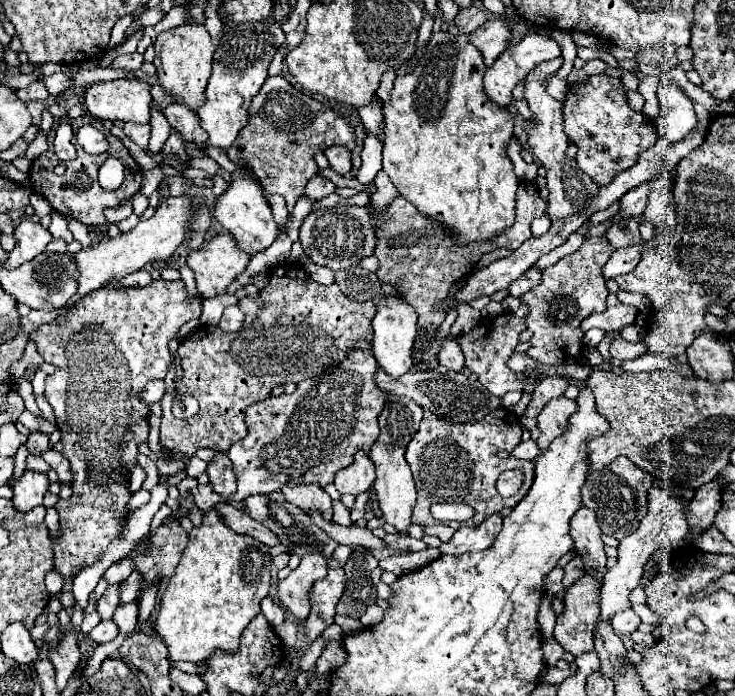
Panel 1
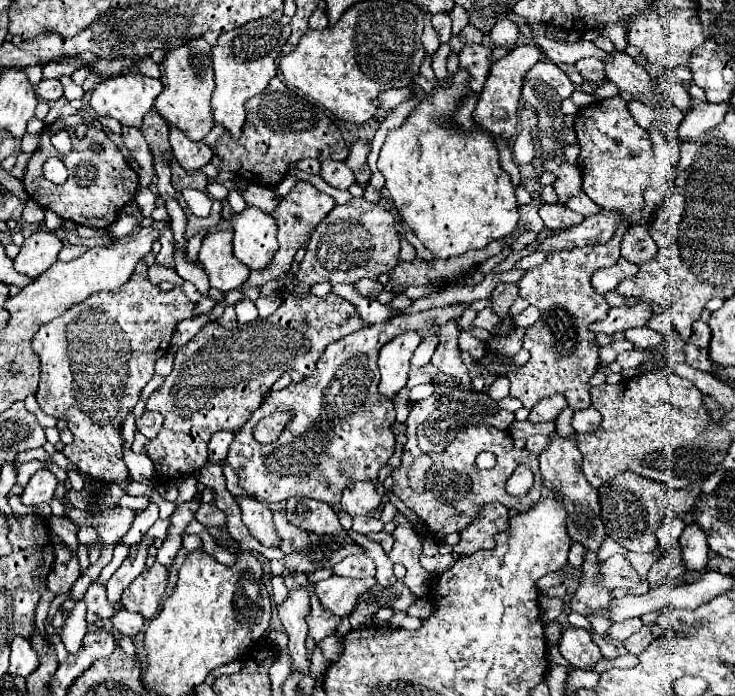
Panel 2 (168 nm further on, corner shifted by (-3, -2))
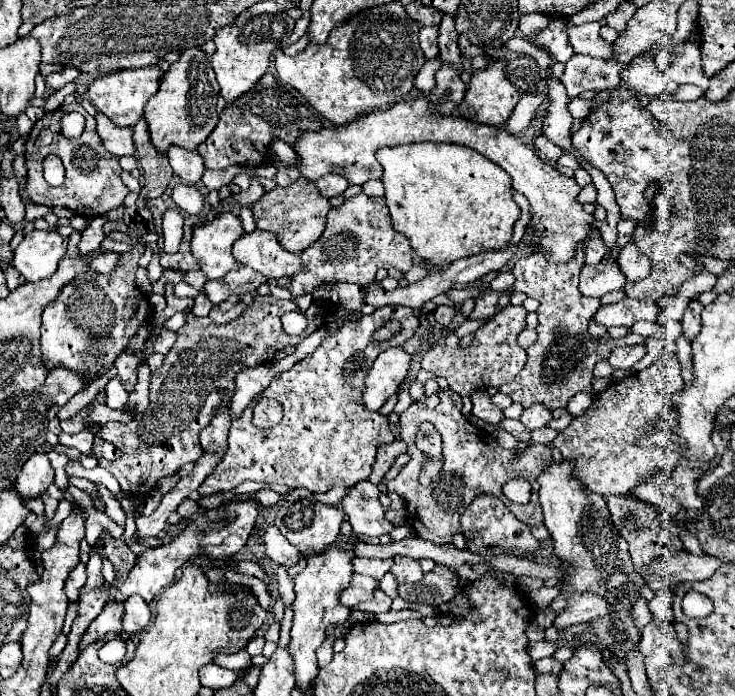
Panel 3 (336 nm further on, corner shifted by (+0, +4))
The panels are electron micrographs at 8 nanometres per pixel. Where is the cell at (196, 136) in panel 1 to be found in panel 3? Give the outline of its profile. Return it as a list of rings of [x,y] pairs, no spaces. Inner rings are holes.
[[[174,145],[168,149],[168,159],[174,169],[174,175],[178,175],[182,181],[188,181],[188,185],[200,181],[204,173],[204,161],[196,151],[186,151]]]

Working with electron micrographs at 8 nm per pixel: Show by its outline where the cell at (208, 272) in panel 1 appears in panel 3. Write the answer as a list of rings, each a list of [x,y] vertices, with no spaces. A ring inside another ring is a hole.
[[[222,213],[192,229],[190,251],[208,279],[222,279],[228,271],[240,269],[240,263],[232,257],[232,245],[242,235],[242,221],[236,213]]]

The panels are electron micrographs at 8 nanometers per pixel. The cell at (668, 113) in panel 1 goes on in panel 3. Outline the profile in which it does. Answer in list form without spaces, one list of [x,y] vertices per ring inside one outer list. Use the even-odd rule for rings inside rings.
[[[644,51],[642,55],[636,55],[632,63],[628,63],[626,69],[622,69],[620,79],[636,95],[648,95],[650,99],[678,89],[678,85],[666,73],[658,71],[652,51]]]

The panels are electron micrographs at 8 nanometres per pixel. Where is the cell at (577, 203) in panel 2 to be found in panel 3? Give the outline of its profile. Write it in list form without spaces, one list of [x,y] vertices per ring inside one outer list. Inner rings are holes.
[[[578,245],[578,251],[568,263],[550,263],[544,259],[542,251],[534,251],[532,255],[520,257],[512,269],[516,283],[514,291],[522,291],[528,297],[540,301],[538,307],[538,341],[528,349],[528,361],[524,369],[512,383],[500,387],[502,393],[510,395],[514,403],[528,409],[534,403],[546,405],[550,411],[566,407],[570,397],[580,391],[592,391],[592,369],[598,361],[608,359],[610,351],[626,345],[642,345],[644,337],[636,333],[628,333],[620,339],[594,339],[588,333],[588,321],[600,309],[600,301],[594,297],[584,297],[578,291],[578,273],[584,267],[584,245]]]

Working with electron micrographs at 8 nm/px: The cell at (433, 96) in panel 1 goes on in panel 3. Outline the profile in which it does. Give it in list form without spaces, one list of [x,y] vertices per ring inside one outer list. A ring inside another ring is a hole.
[[[450,143],[384,147],[376,159],[384,167],[384,197],[394,229],[408,237],[422,261],[444,267],[462,257],[508,247],[520,207],[512,199],[510,175],[496,163]]]

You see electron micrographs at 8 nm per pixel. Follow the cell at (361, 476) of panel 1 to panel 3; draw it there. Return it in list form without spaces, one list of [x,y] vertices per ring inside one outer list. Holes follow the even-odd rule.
[[[360,481],[346,493],[342,509],[350,519],[350,525],[356,535],[380,537],[390,533],[398,525],[384,517],[384,507],[378,501],[378,493],[378,487],[370,481]]]

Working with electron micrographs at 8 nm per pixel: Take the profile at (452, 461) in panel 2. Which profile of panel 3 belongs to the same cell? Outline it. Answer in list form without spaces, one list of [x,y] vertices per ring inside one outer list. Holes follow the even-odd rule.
[[[442,389],[438,395],[440,395],[440,403],[434,409],[426,409],[426,405],[422,405],[422,403],[412,403],[400,415],[400,429],[402,429],[400,437],[406,441],[407,453],[411,460],[408,465],[404,465],[404,469],[398,473],[396,479],[388,481],[388,489],[404,497],[406,509],[412,515],[410,519],[412,519],[412,529],[416,531],[416,535],[422,539],[428,539],[432,543],[440,543],[440,545],[452,543],[452,537],[462,531],[460,529],[462,511],[466,511],[466,507],[474,501],[474,497],[484,495],[484,493],[496,495],[498,499],[502,499],[504,505],[522,523],[526,523],[530,527],[542,525],[544,515],[542,515],[540,501],[538,501],[538,489],[540,489],[538,475],[542,475],[542,471],[552,461],[550,447],[532,445],[532,447],[526,447],[520,457],[514,457],[512,451],[502,449],[488,431],[484,431],[464,419],[462,399],[458,395],[454,395],[454,391]],[[424,421],[431,421],[442,435],[442,453],[444,453],[444,471],[432,479],[430,487],[421,487],[419,474],[422,466],[417,466],[423,465],[423,462],[417,462],[416,432]],[[520,477],[524,477],[532,483],[532,497],[530,497],[528,505],[512,503],[502,495],[502,485],[512,479],[520,479]]]

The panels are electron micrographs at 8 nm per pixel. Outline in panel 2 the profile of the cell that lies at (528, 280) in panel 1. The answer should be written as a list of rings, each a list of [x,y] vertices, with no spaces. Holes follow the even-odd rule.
[[[503,283],[503,285],[497,285],[495,291],[491,293],[491,301],[493,301],[493,311],[503,317],[509,313],[509,307],[513,305],[513,301],[519,297],[517,293],[517,285],[515,283]]]

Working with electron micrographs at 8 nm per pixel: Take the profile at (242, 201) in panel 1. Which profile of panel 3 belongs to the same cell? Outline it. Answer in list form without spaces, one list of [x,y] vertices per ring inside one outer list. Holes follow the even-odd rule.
[[[256,229],[254,233],[244,233],[232,247],[232,255],[246,267],[256,269],[268,279],[294,277],[302,271],[300,255],[286,253],[276,235],[270,231]]]

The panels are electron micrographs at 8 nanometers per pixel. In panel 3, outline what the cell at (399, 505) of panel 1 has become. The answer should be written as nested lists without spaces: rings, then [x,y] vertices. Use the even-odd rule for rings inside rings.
[[[402,555],[394,557],[394,567],[390,571],[398,583],[418,583],[424,577],[418,561],[402,557]]]

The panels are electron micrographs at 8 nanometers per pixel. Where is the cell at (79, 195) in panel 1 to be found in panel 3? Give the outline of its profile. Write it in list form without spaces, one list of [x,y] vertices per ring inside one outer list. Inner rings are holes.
[[[64,105],[52,113],[46,113],[42,119],[38,119],[28,135],[24,157],[26,157],[26,169],[28,169],[26,191],[34,203],[50,205],[50,207],[52,205],[66,207],[82,217],[98,217],[98,215],[108,213],[114,207],[124,205],[124,197],[128,195],[128,189],[124,187],[124,183],[120,179],[122,167],[118,163],[118,157],[110,155],[110,151],[106,151],[106,147],[102,147],[102,139],[96,133],[96,119],[92,115],[88,115],[80,105],[74,105],[74,107]],[[68,111],[80,111],[86,119],[86,127],[80,137],[68,139],[60,133],[60,119]],[[48,155],[58,155],[64,163],[66,181],[60,187],[50,187],[42,177],[42,161]]]

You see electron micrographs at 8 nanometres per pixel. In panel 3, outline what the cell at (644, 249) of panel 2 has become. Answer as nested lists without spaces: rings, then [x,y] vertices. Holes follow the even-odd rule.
[[[634,241],[626,243],[620,249],[618,265],[620,265],[622,273],[626,275],[628,283],[636,283],[636,281],[644,279],[646,275],[650,275],[650,259],[636,247]]]

